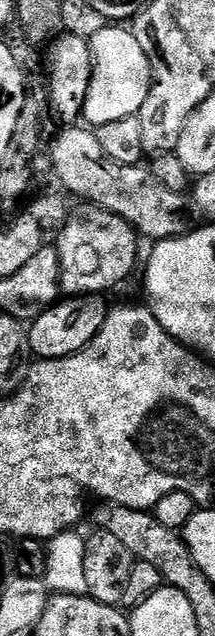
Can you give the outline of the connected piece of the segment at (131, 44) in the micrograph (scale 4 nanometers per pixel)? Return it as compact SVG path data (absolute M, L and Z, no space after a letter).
M107 24L88 41L90 84L82 113L83 119L87 120L85 123L97 128L115 120L137 117L151 88L151 70L144 48L140 48L140 40L136 40L133 29L122 24Z

